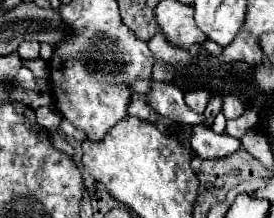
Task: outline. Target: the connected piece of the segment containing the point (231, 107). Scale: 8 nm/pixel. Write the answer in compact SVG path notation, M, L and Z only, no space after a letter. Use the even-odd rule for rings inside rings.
M235 95L223 97L223 115L227 119L237 119L243 111L245 111L245 107L243 107L243 101L239 97L235 97Z

